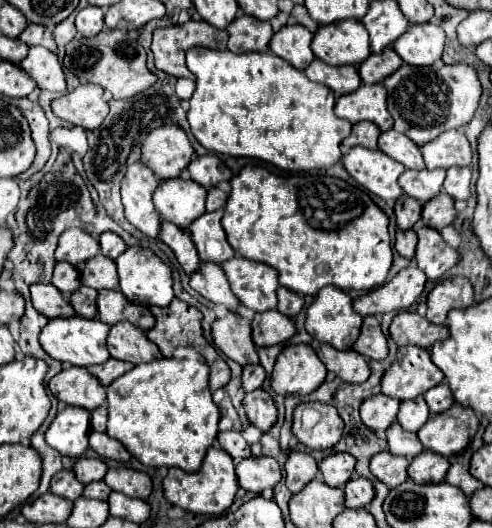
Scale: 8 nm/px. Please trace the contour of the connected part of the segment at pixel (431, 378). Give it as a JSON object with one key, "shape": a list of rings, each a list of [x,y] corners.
{"shape":[[[406,346],[404,358],[386,370],[380,386],[383,394],[408,400],[424,394],[444,380],[442,370],[430,362],[430,354],[418,346]]]}

